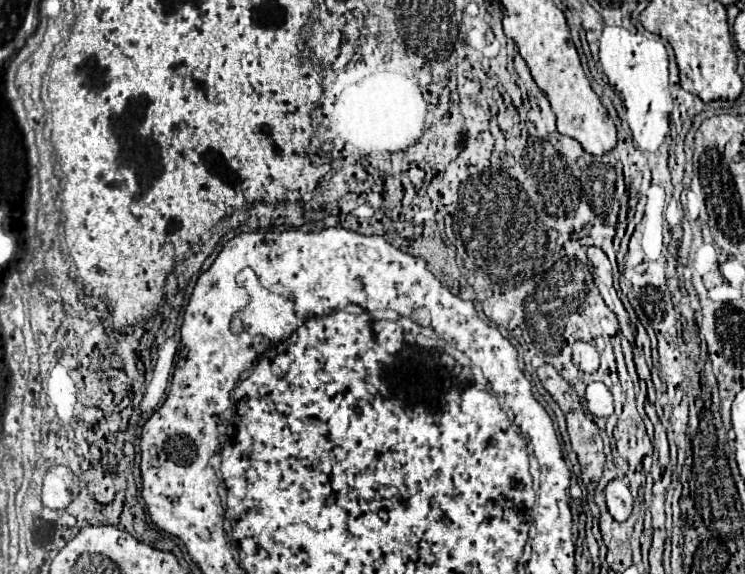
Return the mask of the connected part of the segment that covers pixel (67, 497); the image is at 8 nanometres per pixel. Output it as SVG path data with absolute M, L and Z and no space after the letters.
M51 467L43 483L43 505L49 509L65 509L81 489L79 477L69 467Z

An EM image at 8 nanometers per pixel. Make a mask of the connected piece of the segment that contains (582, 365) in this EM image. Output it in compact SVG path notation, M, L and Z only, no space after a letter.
M577 341L573 345L573 363L583 371L583 373L595 373L599 369L599 353L593 345Z

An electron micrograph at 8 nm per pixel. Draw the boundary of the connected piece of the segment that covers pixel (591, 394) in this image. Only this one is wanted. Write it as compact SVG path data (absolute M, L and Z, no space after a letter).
M603 383L587 385L585 401L587 401L587 409L591 415L595 415L595 417L613 415L613 397L611 397L611 391Z

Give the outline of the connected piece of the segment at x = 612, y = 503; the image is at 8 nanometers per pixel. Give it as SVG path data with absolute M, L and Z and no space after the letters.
M613 479L605 489L605 497L607 497L607 509L611 517L615 521L627 521L633 509L633 497L627 483L621 479Z

